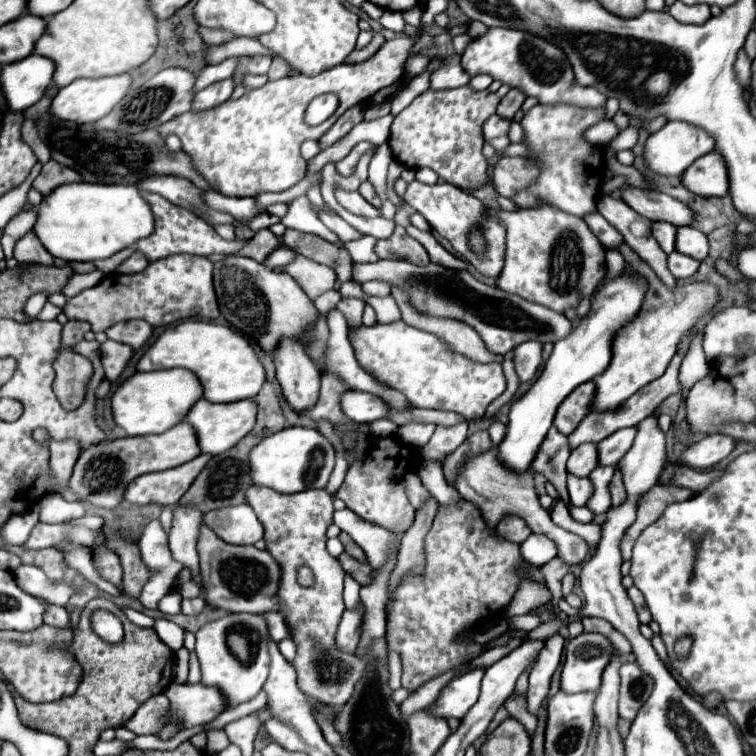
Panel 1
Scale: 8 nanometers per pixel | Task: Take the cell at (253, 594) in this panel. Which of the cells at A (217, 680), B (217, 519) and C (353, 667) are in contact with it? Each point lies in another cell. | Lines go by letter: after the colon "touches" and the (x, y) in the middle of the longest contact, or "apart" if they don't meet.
A: touches (247, 612)
B: touches (224, 539)
C: touches (280, 576)

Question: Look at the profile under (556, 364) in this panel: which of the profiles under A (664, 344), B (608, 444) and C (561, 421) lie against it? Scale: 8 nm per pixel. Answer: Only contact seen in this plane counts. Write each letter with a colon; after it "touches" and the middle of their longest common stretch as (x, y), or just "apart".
A: touches (626, 321)
B: apart
C: touches (566, 397)

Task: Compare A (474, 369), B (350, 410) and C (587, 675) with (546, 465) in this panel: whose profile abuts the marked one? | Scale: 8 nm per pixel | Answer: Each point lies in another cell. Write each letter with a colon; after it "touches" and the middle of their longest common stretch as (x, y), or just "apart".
A: apart
B: apart
C: apart

